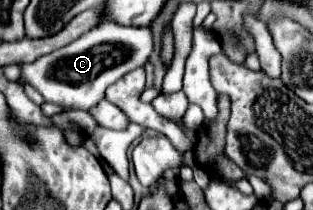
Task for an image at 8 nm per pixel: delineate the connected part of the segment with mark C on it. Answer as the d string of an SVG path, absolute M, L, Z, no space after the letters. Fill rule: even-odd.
M104 21L84 33L84 37L72 41L70 45L58 49L56 53L44 55L34 63L24 63L22 81L30 83L48 103L56 103L70 109L88 111L100 99L104 91L116 83L122 75L132 69L144 67L154 51L154 39L150 27L132 27L120 25L116 21Z

